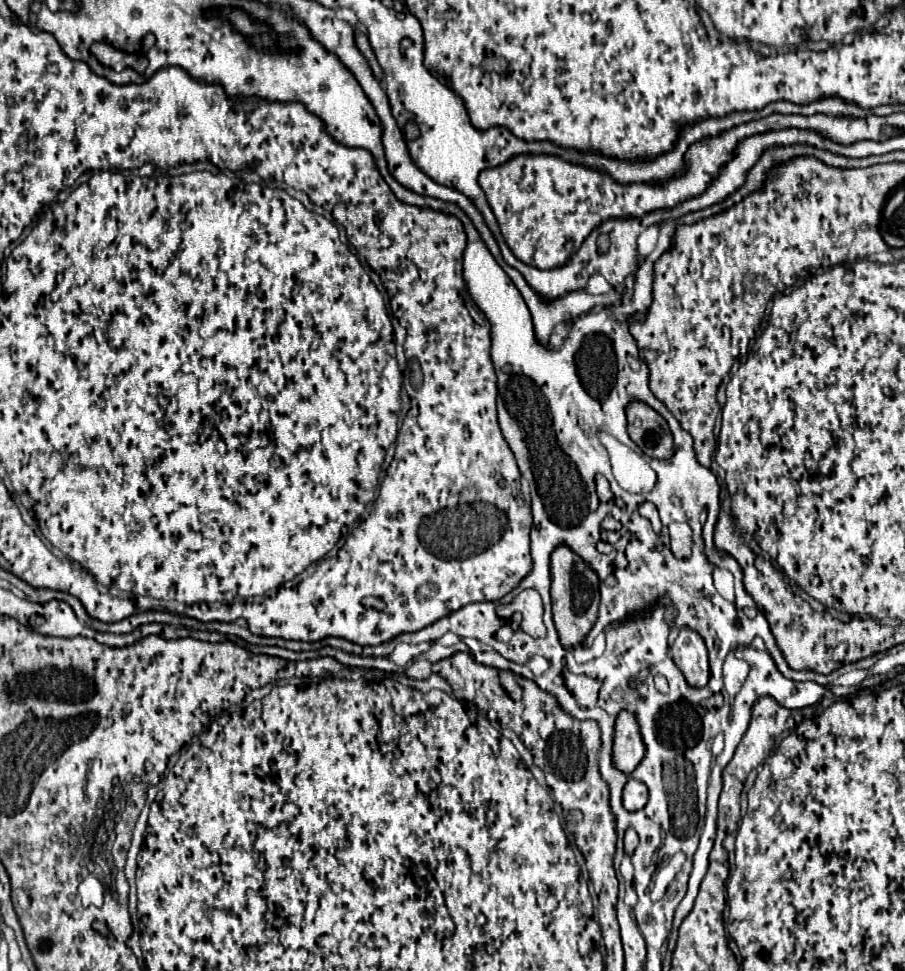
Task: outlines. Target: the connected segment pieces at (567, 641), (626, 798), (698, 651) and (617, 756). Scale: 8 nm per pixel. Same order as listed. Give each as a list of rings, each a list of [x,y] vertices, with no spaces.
[[[559,546],[551,554],[551,574],[553,574],[553,582],[551,582],[553,622],[559,632],[561,646],[571,650],[585,640],[585,636],[589,634],[589,630],[597,620],[599,578],[595,576],[595,572],[591,572],[591,568],[587,568],[587,564],[583,564],[583,560],[579,560],[579,556],[575,556],[575,552],[563,546]]]
[[[629,778],[623,788],[623,808],[629,812],[637,812],[647,804],[647,786],[635,778]]]
[[[687,626],[679,630],[679,636],[671,646],[671,656],[691,686],[701,688],[707,684],[709,680],[707,648],[703,638],[695,630]]]
[[[627,710],[619,712],[613,734],[613,764],[617,770],[631,774],[645,756],[645,744],[641,740],[639,724]]]

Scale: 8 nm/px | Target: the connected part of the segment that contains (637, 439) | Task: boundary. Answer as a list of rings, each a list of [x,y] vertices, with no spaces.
[[[631,404],[627,408],[629,436],[643,450],[645,456],[657,460],[669,460],[673,456],[673,436],[663,416],[659,416],[647,404]]]

